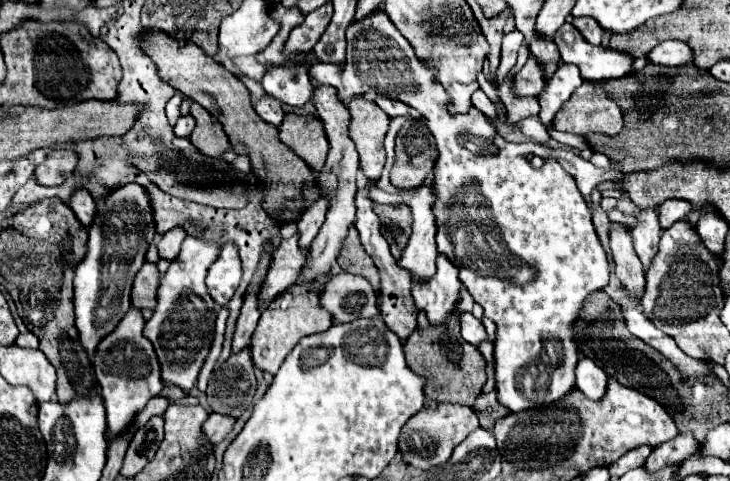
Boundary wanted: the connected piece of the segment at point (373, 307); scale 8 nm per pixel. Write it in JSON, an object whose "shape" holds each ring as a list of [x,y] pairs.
{"shape":[[[337,274],[321,288],[319,306],[331,312],[335,324],[347,324],[357,318],[373,318],[379,314],[371,284],[353,274]]]}

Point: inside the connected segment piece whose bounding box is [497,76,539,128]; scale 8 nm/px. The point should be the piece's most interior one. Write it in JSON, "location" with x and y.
{"location":[517,108]}

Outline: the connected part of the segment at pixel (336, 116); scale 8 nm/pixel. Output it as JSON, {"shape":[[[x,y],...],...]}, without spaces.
{"shape":[[[323,86],[323,90],[315,90],[311,100],[317,106],[317,116],[321,118],[323,128],[325,128],[325,136],[329,140],[329,156],[327,156],[325,168],[319,174],[319,188],[321,188],[323,196],[327,198],[329,208],[327,208],[327,218],[321,226],[321,232],[317,234],[317,238],[313,240],[313,244],[309,248],[307,262],[303,266],[303,272],[301,272],[297,284],[313,282],[319,276],[329,274],[333,270],[333,264],[341,252],[347,230],[349,230],[349,226],[355,224],[355,194],[357,194],[355,174],[359,170],[359,156],[357,156],[355,144],[351,142],[351,138],[347,134],[349,110],[345,108],[343,102],[339,102],[339,98],[335,98],[335,90],[331,90],[331,86]]]}

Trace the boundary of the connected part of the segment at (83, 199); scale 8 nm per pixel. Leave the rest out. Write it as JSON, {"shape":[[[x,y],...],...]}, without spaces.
{"shape":[[[83,188],[75,190],[75,194],[71,196],[69,206],[71,206],[71,210],[75,212],[75,216],[79,218],[79,222],[81,222],[85,228],[89,228],[91,222],[93,222],[93,218],[95,218],[95,214],[97,214],[95,202],[93,202],[91,194],[89,194],[87,190],[83,190]]]}

